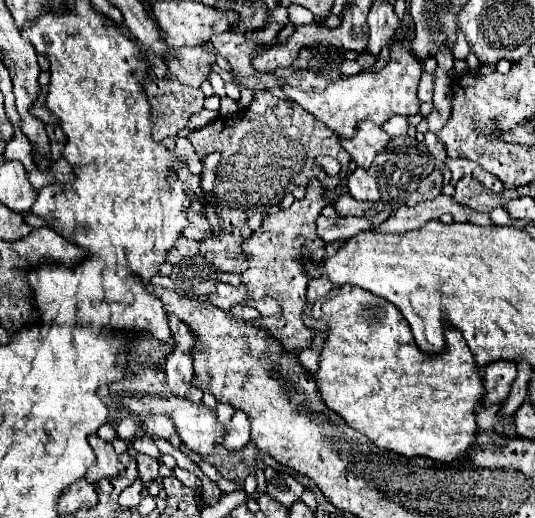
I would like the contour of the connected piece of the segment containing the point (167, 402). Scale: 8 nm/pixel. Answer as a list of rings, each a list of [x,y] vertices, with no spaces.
[[[121,396],[119,404],[131,414],[131,416],[147,416],[147,414],[165,414],[173,420],[175,426],[175,434],[181,438],[181,442],[185,446],[189,446],[191,450],[195,450],[201,456],[209,456],[217,444],[217,440],[225,434],[225,428],[217,422],[215,412],[209,410],[203,402],[201,404],[193,404],[185,398],[155,398],[155,396],[143,396],[143,398],[135,398],[135,396]]]

